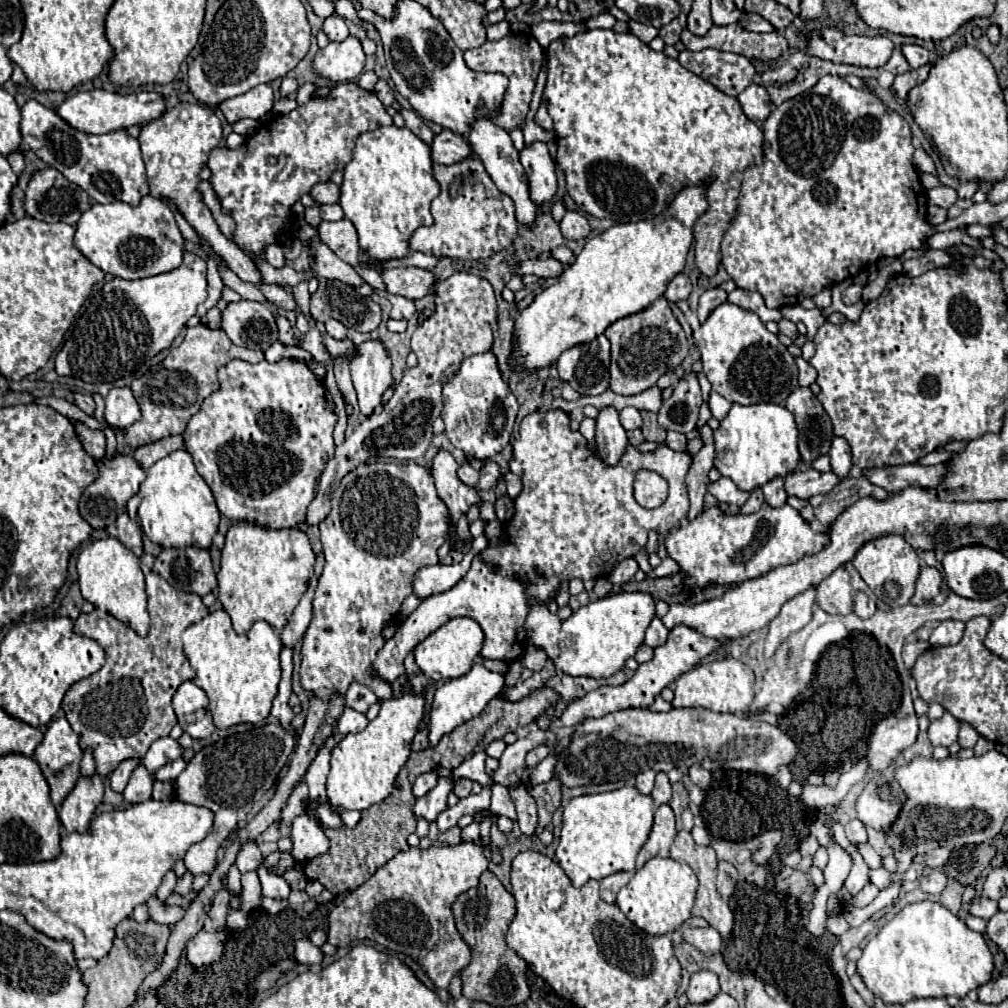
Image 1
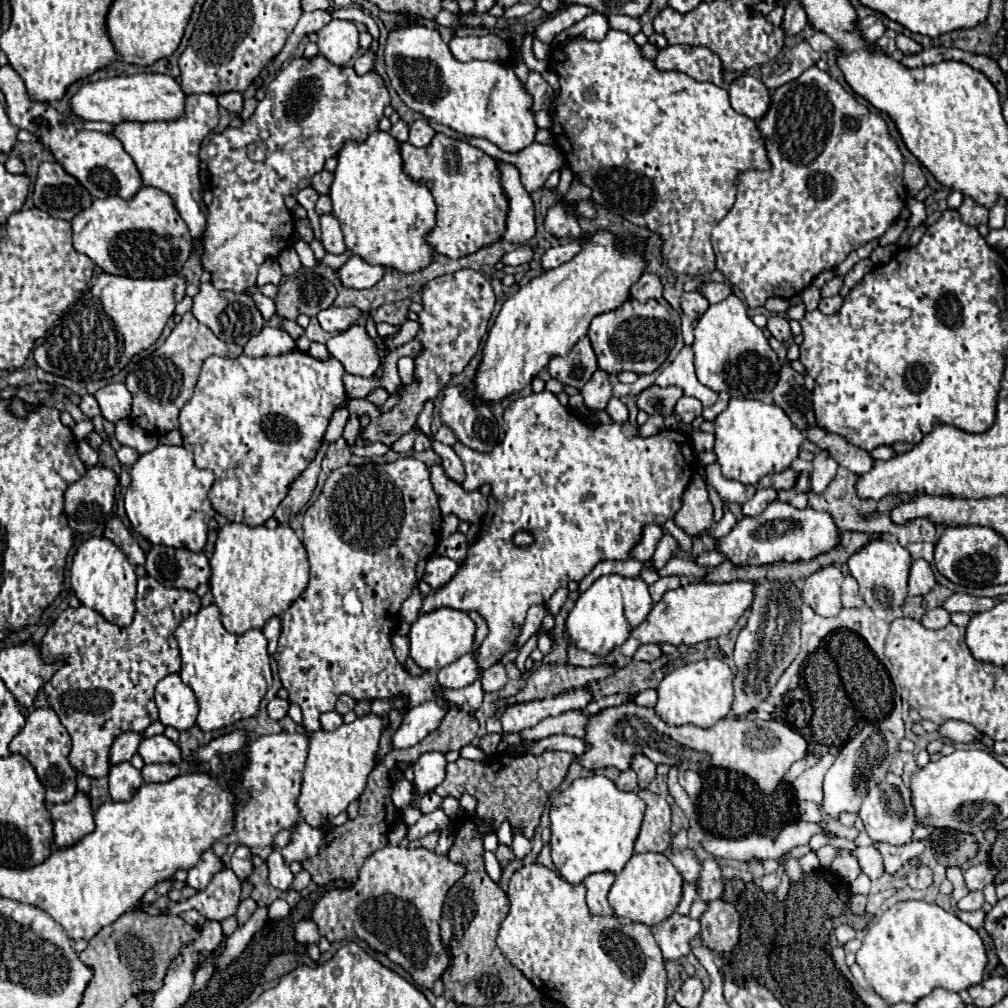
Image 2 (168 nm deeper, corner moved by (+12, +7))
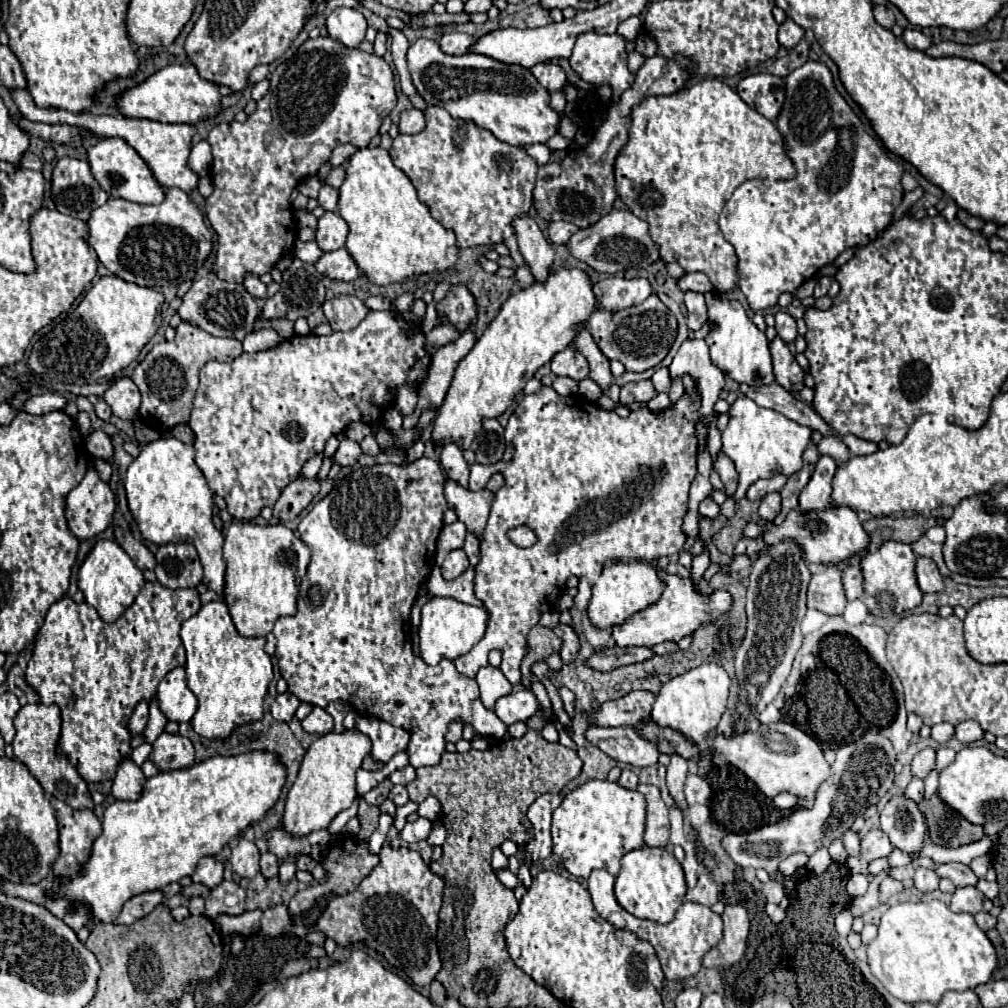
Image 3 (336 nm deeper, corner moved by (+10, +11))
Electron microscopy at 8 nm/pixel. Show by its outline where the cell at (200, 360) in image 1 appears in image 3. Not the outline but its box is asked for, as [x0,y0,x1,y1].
[131,322,243,432]

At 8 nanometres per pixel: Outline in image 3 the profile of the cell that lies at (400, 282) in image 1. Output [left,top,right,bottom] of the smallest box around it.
[315,248,361,282]

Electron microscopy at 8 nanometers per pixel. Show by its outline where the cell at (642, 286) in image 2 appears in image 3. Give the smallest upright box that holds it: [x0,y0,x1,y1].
[593,278,653,312]

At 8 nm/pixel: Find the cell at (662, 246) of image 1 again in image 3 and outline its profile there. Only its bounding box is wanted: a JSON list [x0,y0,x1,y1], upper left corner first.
[431,270,595,450]

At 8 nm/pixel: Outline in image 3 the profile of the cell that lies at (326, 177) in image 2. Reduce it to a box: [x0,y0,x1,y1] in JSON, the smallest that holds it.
[325,166,345,188]

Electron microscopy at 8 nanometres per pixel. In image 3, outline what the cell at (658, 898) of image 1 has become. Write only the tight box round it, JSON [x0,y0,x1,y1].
[615,846,687,924]

